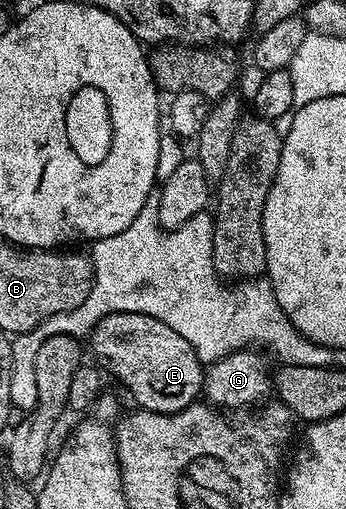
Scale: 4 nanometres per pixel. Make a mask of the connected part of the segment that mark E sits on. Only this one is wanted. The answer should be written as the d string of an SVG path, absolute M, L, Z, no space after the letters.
M109 314L101 319L90 331L89 342L95 352L94 359L112 378L119 380L130 396L135 400L138 409L151 413L178 413L187 405L194 403L202 393L204 385L204 365L188 345L171 326L164 325L157 318L145 314Z

